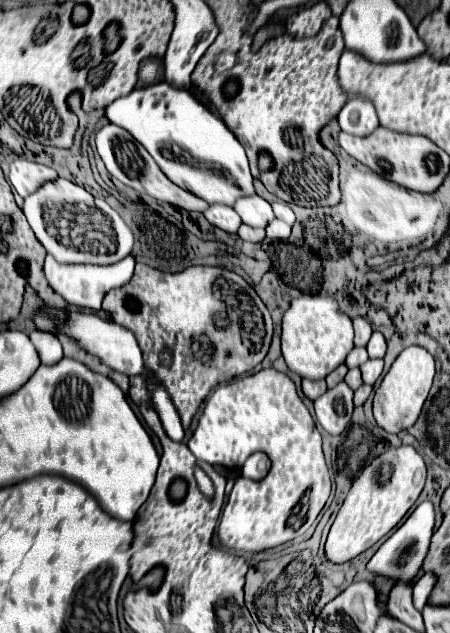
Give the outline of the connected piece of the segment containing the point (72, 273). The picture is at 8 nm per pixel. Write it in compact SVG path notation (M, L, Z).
M48 254L46 264L44 264L44 272L46 272L46 278L48 278L50 286L60 296L64 296L68 300L68 304L98 312L100 304L102 304L102 298L106 296L108 290L120 288L120 286L130 282L130 278L134 274L134 258L128 256L128 258L124 258L116 264L110 264L110 266L90 266L90 264L60 264Z

